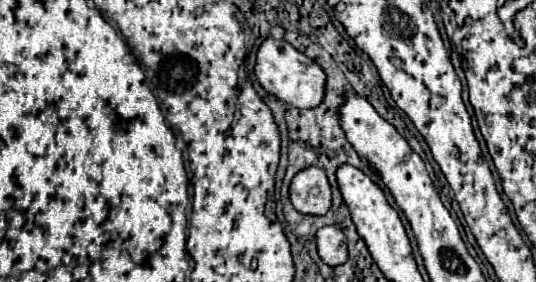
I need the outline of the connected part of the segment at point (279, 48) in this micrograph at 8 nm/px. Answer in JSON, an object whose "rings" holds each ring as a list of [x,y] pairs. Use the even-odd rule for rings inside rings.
{"rings":[[[273,37],[265,39],[257,51],[257,65],[255,77],[261,87],[273,95],[277,95],[283,103],[299,107],[299,109],[313,109],[325,97],[325,83],[327,75],[319,63],[309,59],[305,53],[297,51],[287,41],[275,41]]]}

